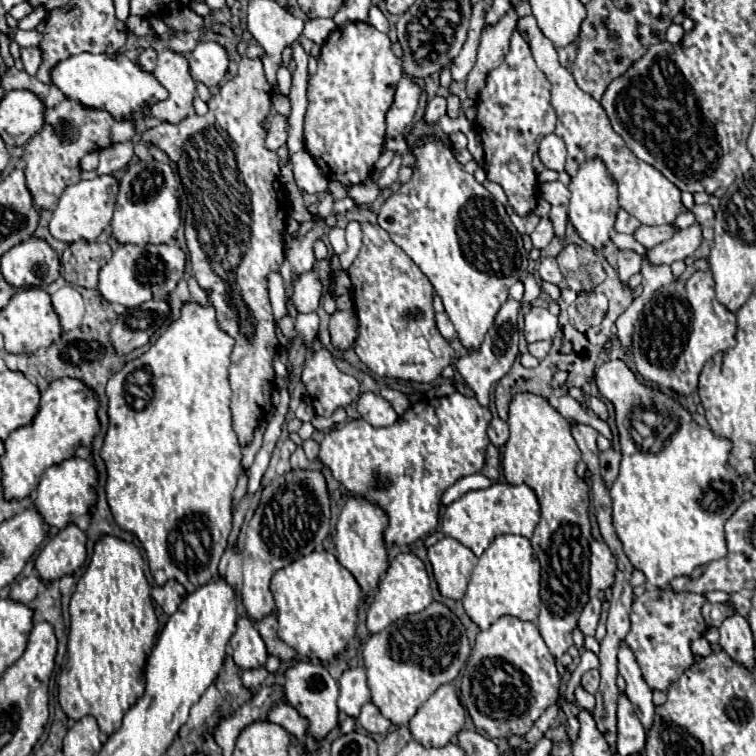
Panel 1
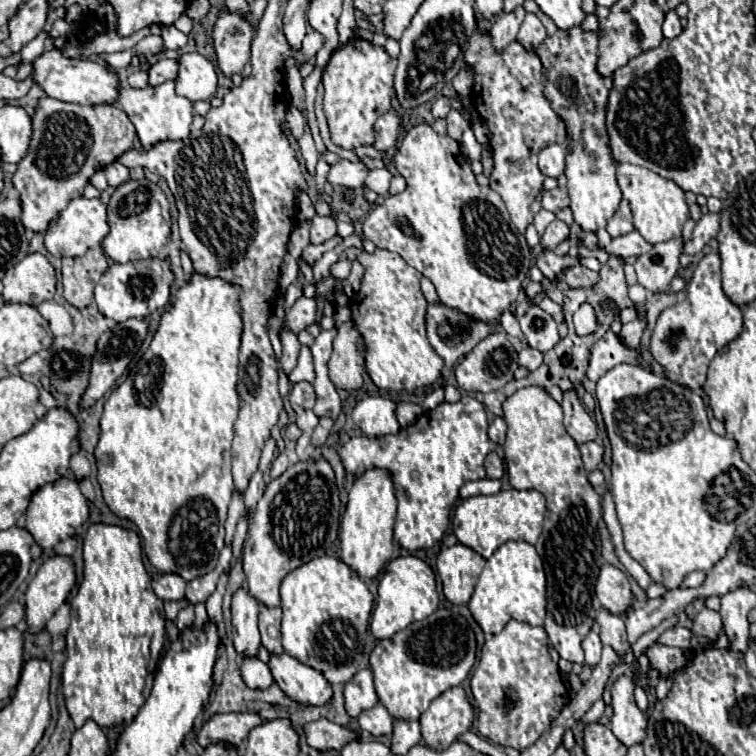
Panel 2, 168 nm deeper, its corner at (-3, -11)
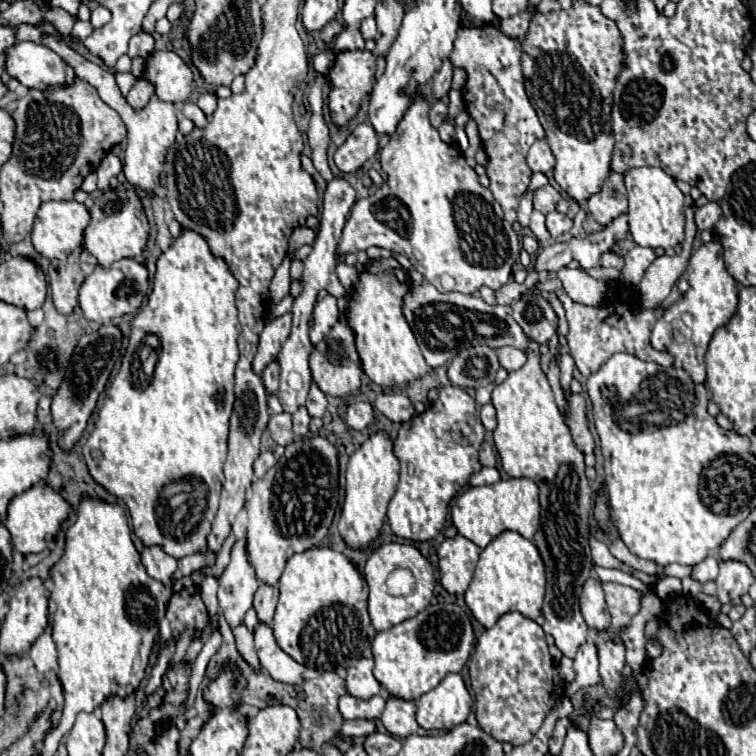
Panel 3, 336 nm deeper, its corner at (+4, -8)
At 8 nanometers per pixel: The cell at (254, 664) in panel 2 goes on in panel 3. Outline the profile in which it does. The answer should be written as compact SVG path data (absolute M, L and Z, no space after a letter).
M239 624L239 626L233 628L233 634L235 634L237 648L239 648L239 652L243 654L243 658L245 658L253 668L259 668L259 670L261 670L261 664L259 664L257 652L255 652L255 644L253 644L253 632L249 632L245 624Z

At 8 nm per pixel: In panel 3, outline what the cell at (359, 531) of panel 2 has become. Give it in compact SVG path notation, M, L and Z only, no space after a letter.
M377 430L349 456L345 502L337 526L343 540L351 548L363 548L377 538L391 496L395 494L397 482L399 482L399 460L393 452L393 440L385 430Z

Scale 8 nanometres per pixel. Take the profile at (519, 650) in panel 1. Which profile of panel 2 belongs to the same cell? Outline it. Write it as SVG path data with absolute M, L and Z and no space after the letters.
M514 619L504 627L502 633L486 639L482 647L480 663L472 673L470 687L472 687L474 701L478 705L478 733L494 745L514 747L518 751L530 747L542 735L542 731L546 731L546 727L550 727L550 723L560 715L564 707L564 697L566 703L570 699L562 683L558 665L550 657L546 631L542 627L530 627L528 623L518 623Z

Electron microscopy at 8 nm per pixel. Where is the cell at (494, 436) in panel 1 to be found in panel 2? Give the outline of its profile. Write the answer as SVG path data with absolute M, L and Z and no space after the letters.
M496 417L492 423L490 423L490 429L488 429L488 435L494 443L498 445L504 445L504 439L506 439L506 423L502 417Z

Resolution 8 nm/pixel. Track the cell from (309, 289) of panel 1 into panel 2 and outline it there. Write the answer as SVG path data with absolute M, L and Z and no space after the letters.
M300 297L294 307L290 309L290 315L286 315L286 323L294 333L300 333L308 325L316 323L318 319L318 303L314 297Z

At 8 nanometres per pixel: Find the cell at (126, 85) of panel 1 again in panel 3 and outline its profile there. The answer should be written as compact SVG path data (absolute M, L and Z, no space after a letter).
M15 42L3 52L5 70L11 78L27 88L49 90L55 86L71 84L75 72L55 56L49 48L35 42Z

